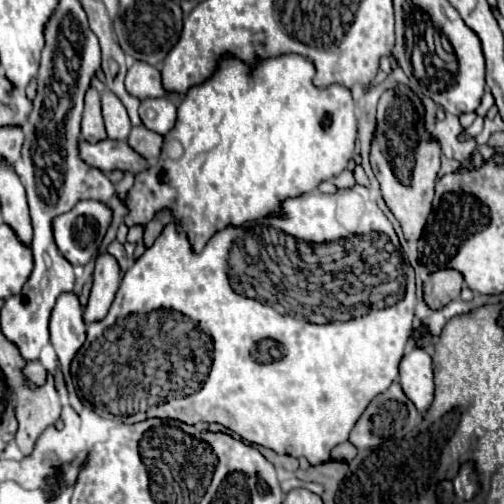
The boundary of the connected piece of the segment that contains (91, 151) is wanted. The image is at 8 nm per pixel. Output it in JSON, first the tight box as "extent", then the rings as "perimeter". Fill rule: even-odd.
{"extent":[81,139,149,175],"perimeter":[[[105,139],[99,143],[81,143],[81,159],[103,173],[111,173],[115,169],[119,171],[131,171],[137,175],[137,171],[143,171],[149,167],[149,161],[139,155],[127,141],[113,141]]]}

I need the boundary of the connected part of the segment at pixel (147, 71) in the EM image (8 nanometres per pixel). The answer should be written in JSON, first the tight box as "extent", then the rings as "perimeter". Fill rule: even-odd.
{"extent":[125,61,177,99],"perimeter":[[[135,61],[135,65],[127,71],[125,79],[127,91],[137,97],[137,99],[149,99],[149,97],[167,97],[167,99],[177,99],[177,93],[165,91],[161,83],[161,71],[145,61]]]}

